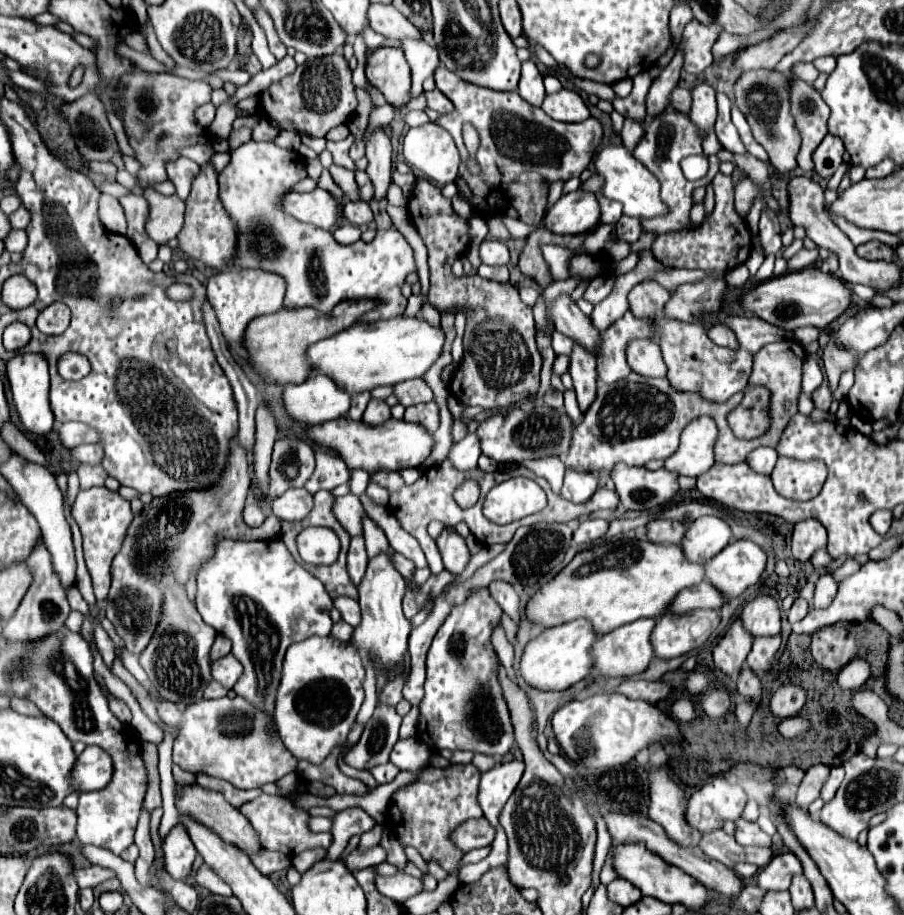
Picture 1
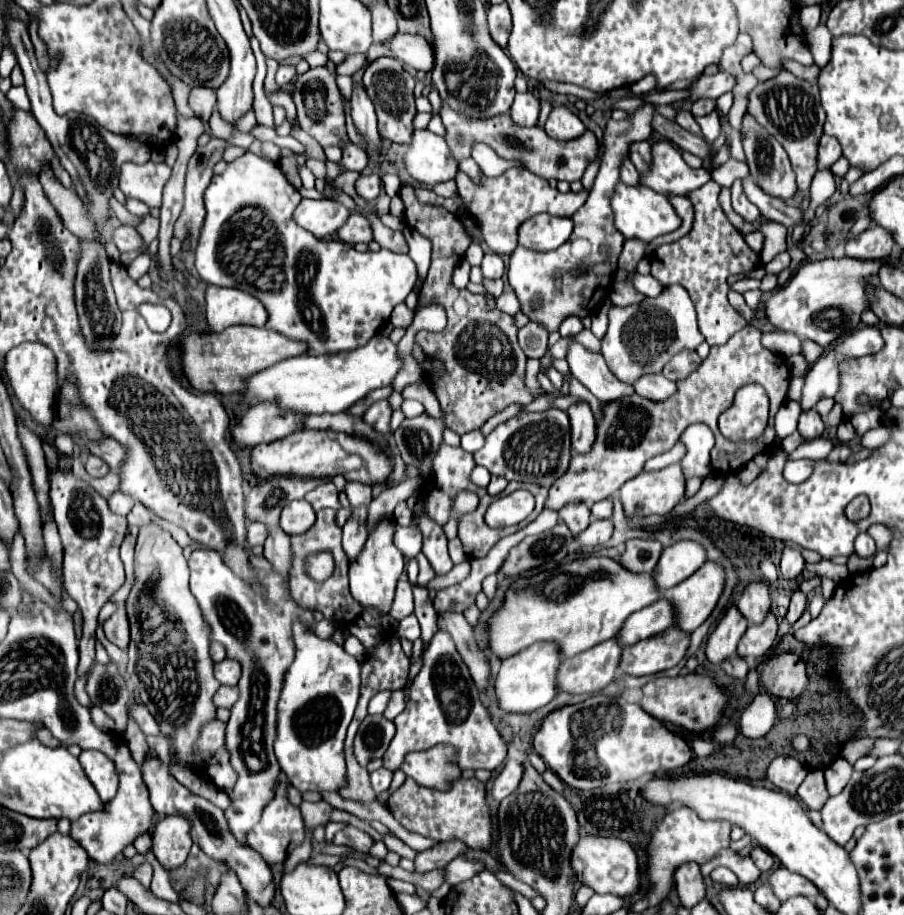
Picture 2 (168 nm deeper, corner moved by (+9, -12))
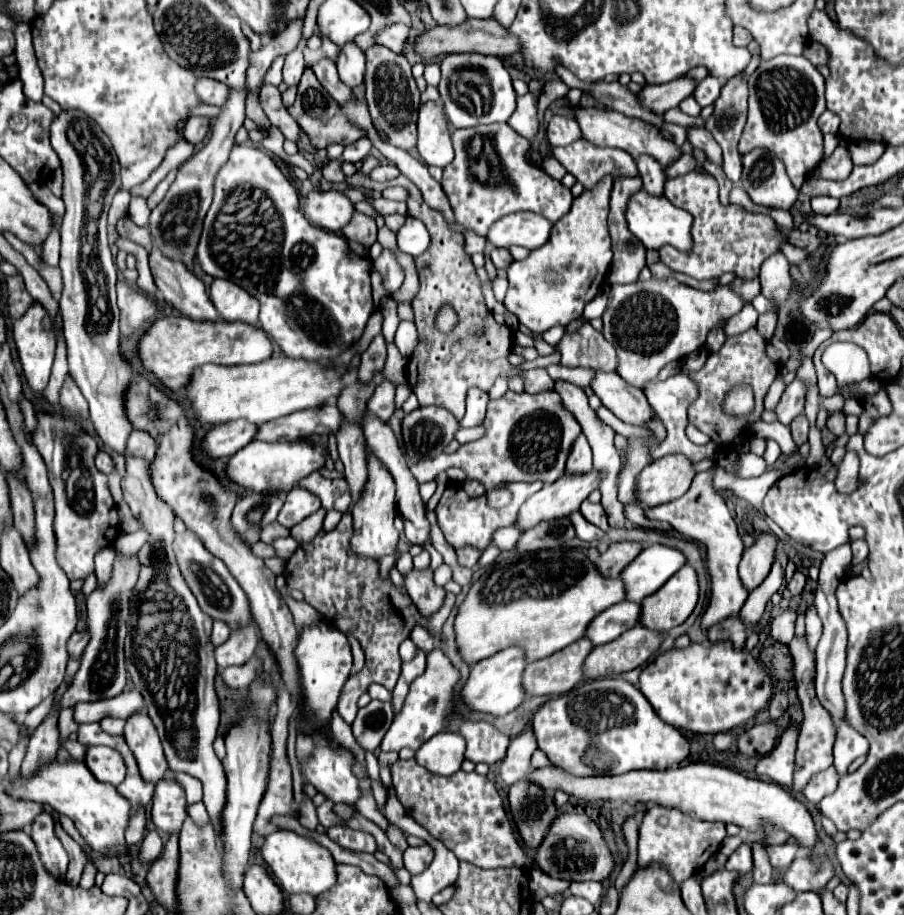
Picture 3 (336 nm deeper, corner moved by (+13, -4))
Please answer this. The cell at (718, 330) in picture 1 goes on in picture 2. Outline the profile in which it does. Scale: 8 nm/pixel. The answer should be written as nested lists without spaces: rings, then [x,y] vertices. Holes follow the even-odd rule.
[[[747,324],[743,330],[733,334],[727,344],[713,346],[709,356],[697,366],[689,378],[683,378],[677,382],[677,394],[665,402],[649,402],[647,398],[641,398],[639,394],[627,396],[617,402],[603,404],[605,418],[597,424],[597,440],[593,444],[593,450],[583,456],[573,456],[569,470],[565,476],[561,476],[551,488],[549,496],[545,500],[545,508],[549,510],[561,510],[561,506],[567,506],[569,502],[585,502],[587,506],[609,498],[613,492],[617,492],[627,480],[643,472],[643,466],[649,458],[663,454],[673,448],[673,444],[681,438],[685,428],[689,424],[701,422],[707,424],[715,434],[715,448],[711,450],[711,466],[715,472],[731,474],[737,472],[739,466],[745,466],[755,454],[767,450],[773,444],[775,430],[773,430],[773,418],[779,410],[779,406],[787,398],[791,372],[789,362],[783,356],[773,354],[771,350],[765,350],[759,346],[759,330],[751,324]],[[759,382],[771,400],[771,412],[769,412],[769,424],[765,428],[765,434],[757,438],[757,442],[729,442],[717,428],[717,418],[723,410],[727,410],[733,404],[733,396],[737,388]]]

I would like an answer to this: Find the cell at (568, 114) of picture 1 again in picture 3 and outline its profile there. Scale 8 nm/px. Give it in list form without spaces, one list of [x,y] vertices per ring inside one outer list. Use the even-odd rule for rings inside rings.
[[[555,114],[547,124],[547,140],[551,146],[569,146],[581,138],[579,124],[565,114]]]

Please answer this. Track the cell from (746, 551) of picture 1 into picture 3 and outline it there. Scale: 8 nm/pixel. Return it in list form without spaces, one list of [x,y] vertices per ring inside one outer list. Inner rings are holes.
[[[685,564],[657,594],[643,602],[641,624],[651,630],[667,632],[683,624],[695,610],[699,600],[699,580],[693,566]]]

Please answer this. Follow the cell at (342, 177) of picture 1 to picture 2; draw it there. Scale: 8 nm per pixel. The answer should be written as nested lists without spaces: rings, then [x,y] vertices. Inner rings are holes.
[[[367,216],[371,226],[373,226],[373,234],[375,234],[375,240],[381,244],[381,248],[387,248],[391,252],[397,252],[397,254],[407,254],[407,242],[403,238],[401,232],[393,232],[389,230],[387,226],[381,224],[379,218],[375,216]]]

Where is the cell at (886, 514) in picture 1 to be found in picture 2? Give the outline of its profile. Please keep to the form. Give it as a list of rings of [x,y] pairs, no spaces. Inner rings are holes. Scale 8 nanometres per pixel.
[[[867,532],[857,536],[857,540],[855,540],[855,554],[859,558],[873,558],[875,556],[875,540]]]

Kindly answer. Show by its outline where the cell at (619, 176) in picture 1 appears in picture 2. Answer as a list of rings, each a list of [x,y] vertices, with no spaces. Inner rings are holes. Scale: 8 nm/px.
[[[619,182],[611,206],[615,212],[615,226],[625,238],[641,238],[645,242],[651,242],[653,238],[675,232],[681,226],[681,218],[677,216],[675,208],[667,202],[667,198],[663,194],[657,194],[655,190],[649,190],[647,186],[631,188]]]

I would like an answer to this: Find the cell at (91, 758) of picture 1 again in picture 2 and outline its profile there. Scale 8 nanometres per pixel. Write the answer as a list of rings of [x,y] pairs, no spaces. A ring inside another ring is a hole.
[[[85,750],[79,754],[79,762],[81,762],[87,778],[99,792],[101,800],[109,802],[117,794],[117,786],[119,786],[119,778],[117,778],[113,760],[109,760],[103,752]]]

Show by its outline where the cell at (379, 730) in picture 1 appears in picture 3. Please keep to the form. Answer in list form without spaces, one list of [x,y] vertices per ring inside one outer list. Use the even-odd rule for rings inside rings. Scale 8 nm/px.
[[[371,700],[365,708],[359,708],[357,718],[351,726],[353,736],[363,750],[375,752],[375,748],[379,748],[381,744],[381,738],[389,730],[391,722],[393,722],[393,706],[389,702]]]

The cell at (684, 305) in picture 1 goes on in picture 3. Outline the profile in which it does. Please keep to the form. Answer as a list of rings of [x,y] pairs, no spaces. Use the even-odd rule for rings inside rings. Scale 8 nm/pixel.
[[[675,278],[633,282],[625,286],[611,286],[609,302],[603,314],[603,336],[617,350],[617,374],[643,388],[645,382],[657,378],[659,370],[679,358],[685,358],[693,350],[705,344],[707,332],[733,312],[743,308],[743,298],[727,284],[713,292],[701,292],[689,288]]]

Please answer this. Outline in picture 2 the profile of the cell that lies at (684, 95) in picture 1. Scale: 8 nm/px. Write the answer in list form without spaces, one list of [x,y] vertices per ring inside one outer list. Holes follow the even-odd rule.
[[[679,110],[675,120],[677,120],[677,122],[679,122],[679,126],[683,126],[685,130],[689,130],[689,132],[693,132],[693,134],[701,134],[699,124],[695,122],[695,118],[693,118],[693,114],[691,114],[689,110]]]

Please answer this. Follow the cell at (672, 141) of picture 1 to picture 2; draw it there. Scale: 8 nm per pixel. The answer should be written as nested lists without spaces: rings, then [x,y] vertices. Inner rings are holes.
[[[659,140],[653,144],[651,170],[645,176],[641,176],[643,186],[649,186],[663,196],[667,196],[669,192],[677,196],[685,196],[701,188],[709,180],[711,180],[711,174],[707,170],[689,168],[683,162],[681,152],[671,142],[665,142],[665,140]]]

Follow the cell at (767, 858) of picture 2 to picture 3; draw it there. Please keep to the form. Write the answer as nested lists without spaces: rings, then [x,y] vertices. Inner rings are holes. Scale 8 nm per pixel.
[[[785,842],[785,844],[779,844],[779,846],[769,846],[769,860],[771,860],[771,866],[777,868],[777,870],[785,870],[785,866],[789,866],[789,862],[793,862],[793,858],[797,856],[797,846],[793,846],[793,842]]]

